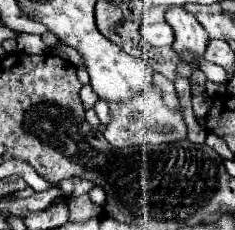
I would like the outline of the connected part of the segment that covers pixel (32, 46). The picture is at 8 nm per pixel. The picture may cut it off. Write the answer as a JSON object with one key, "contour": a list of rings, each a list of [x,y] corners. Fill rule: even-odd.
{"contour":[[[18,32],[16,34],[16,42],[18,42],[18,50],[26,52],[26,54],[44,54],[46,52],[46,46],[40,40],[40,36]]]}

